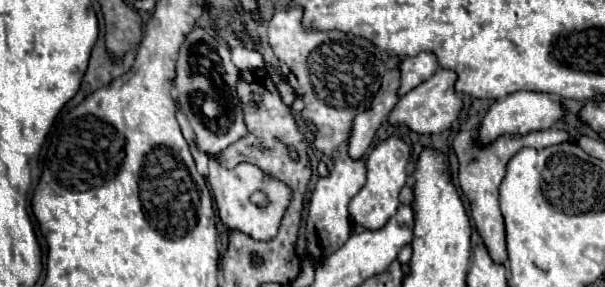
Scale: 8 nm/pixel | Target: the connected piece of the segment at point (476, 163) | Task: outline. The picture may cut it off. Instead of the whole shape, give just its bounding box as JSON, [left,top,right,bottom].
[454,126,570,262]

